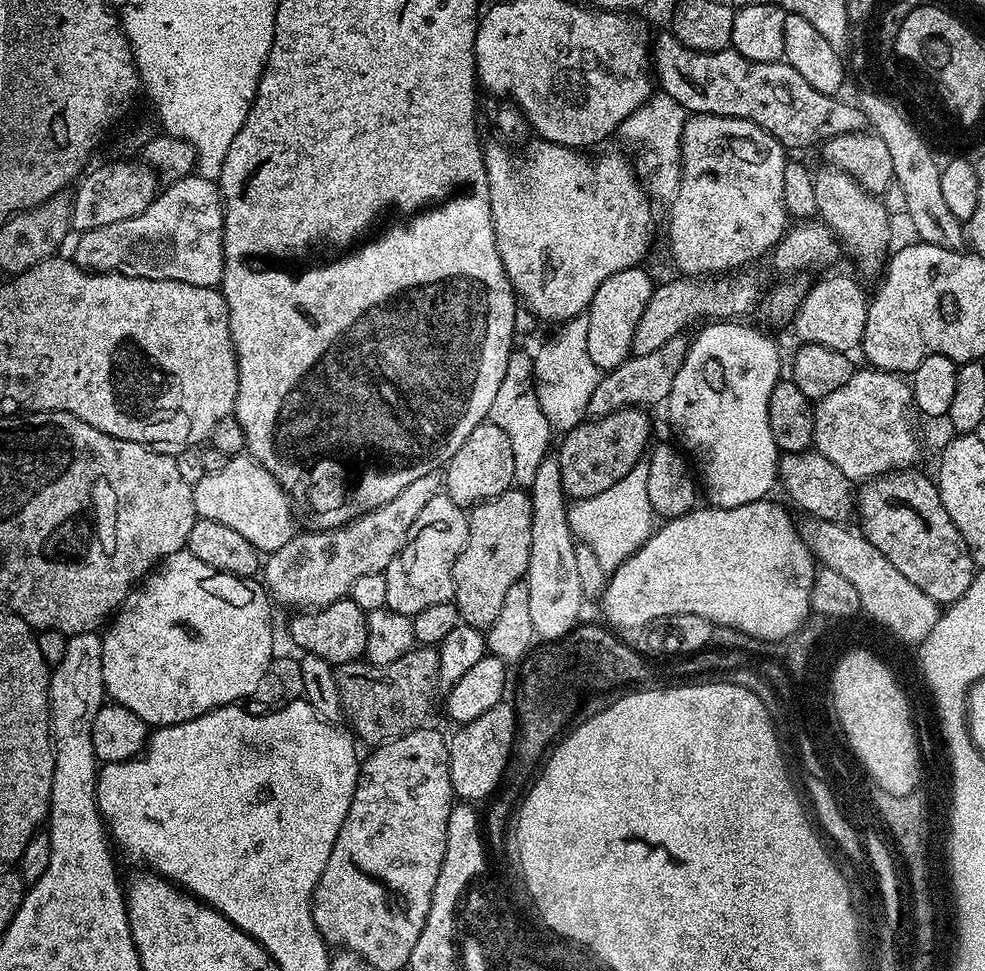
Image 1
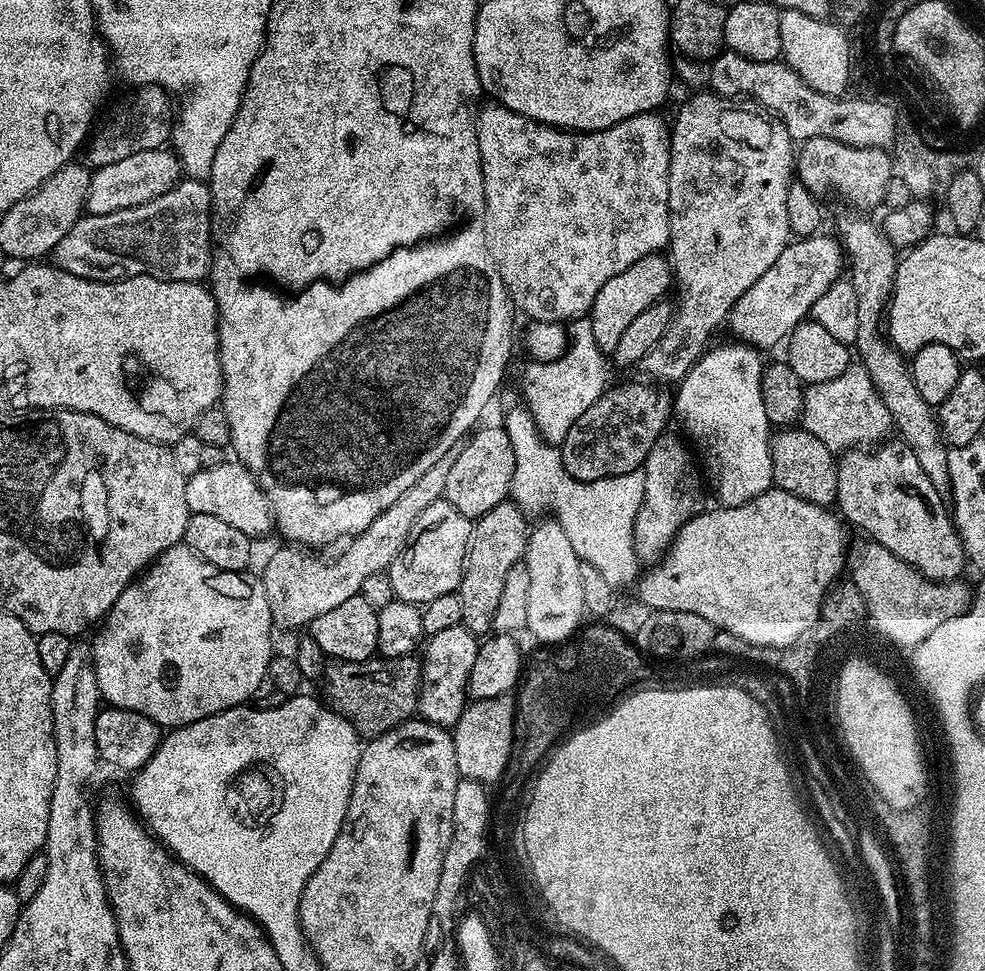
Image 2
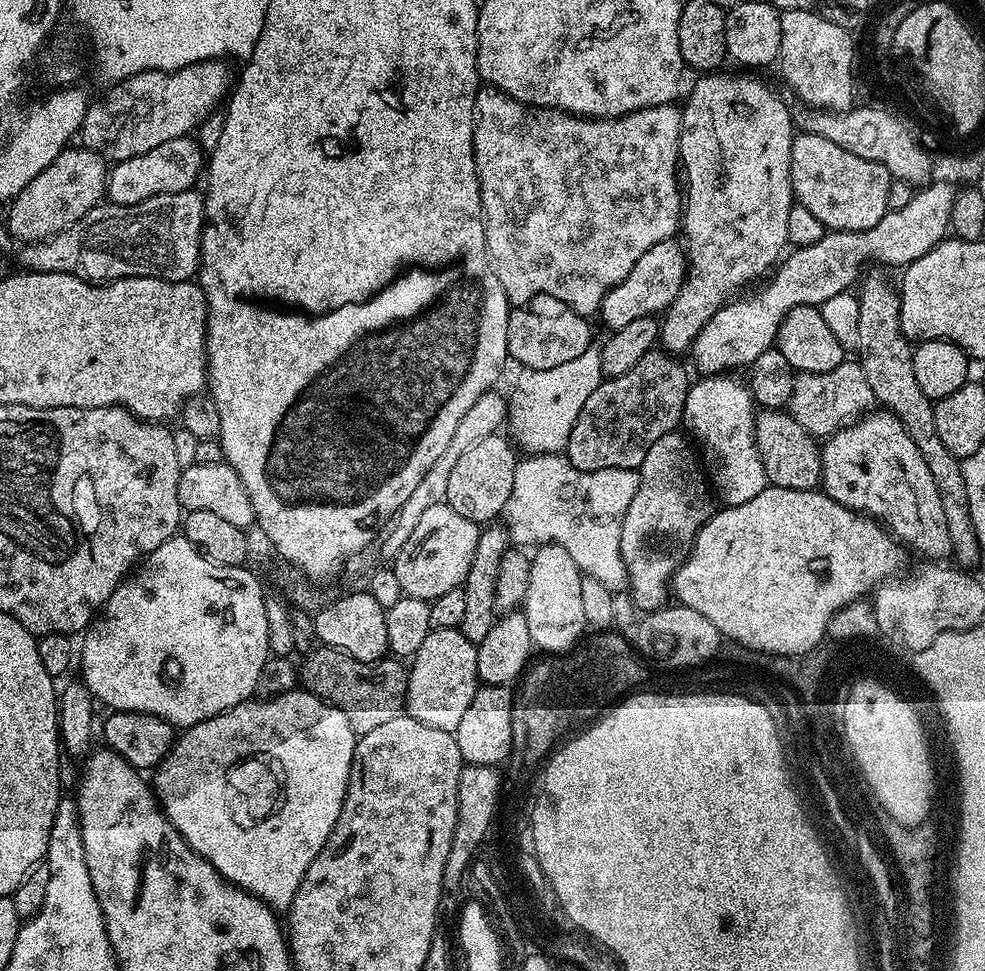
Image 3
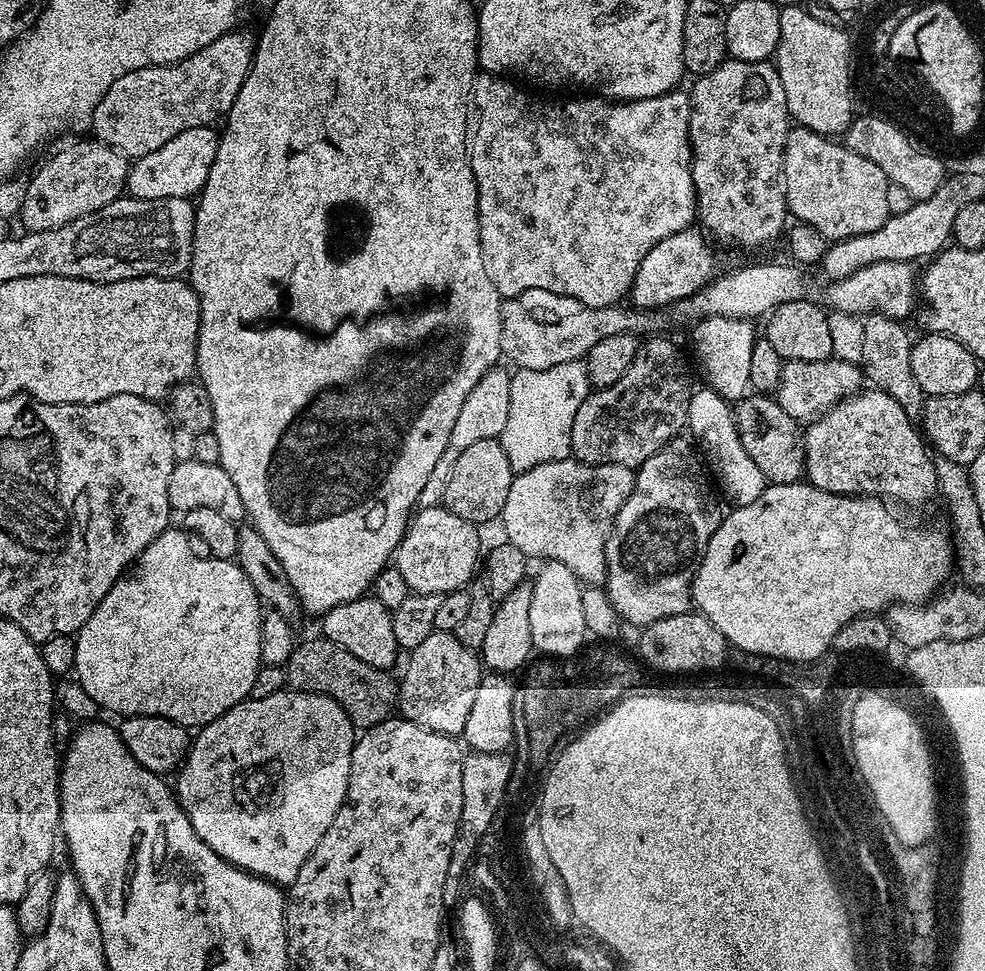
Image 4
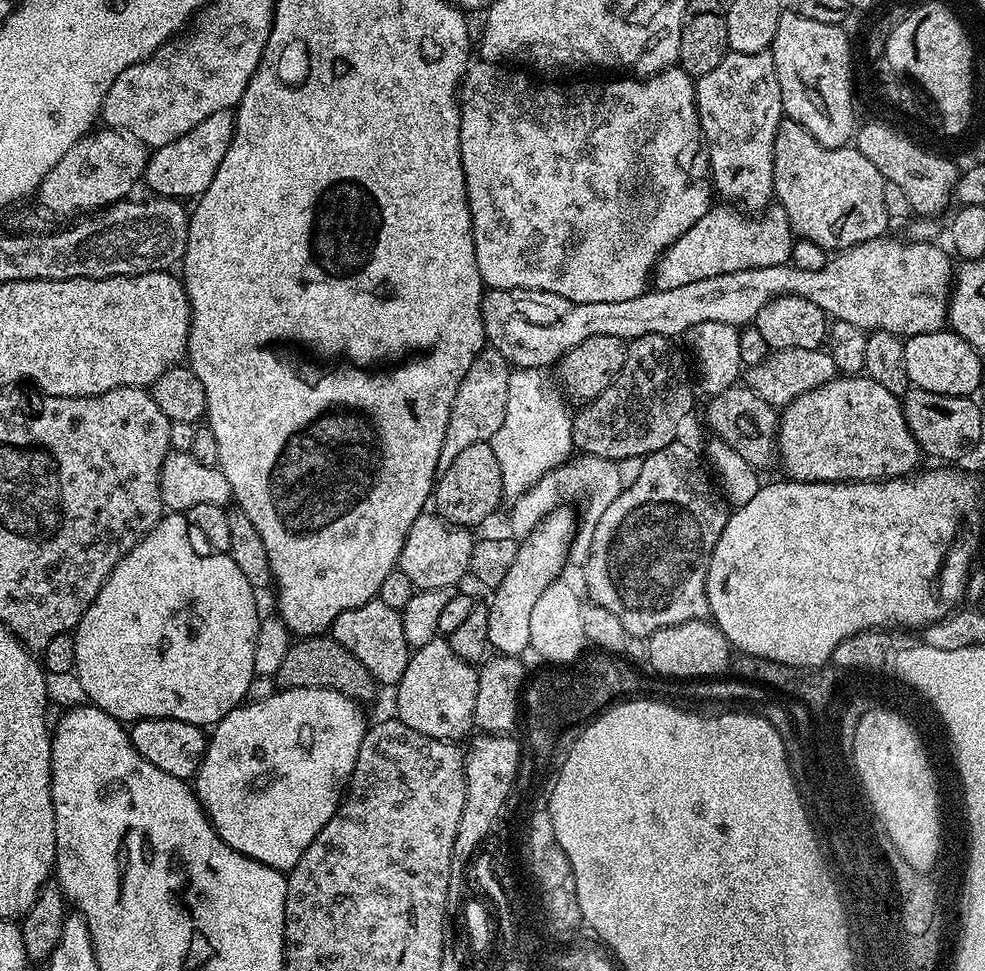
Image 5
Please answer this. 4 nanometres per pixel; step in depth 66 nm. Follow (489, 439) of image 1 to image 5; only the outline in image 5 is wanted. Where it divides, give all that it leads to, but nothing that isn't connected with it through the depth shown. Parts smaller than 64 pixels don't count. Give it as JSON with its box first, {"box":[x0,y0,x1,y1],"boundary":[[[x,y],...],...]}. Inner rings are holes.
{"box":[434,443,505,529],"boundary":[[[491,443],[475,444],[468,449],[462,450],[458,458],[454,458],[454,463],[442,473],[439,473],[438,479],[434,485],[434,511],[437,516],[447,520],[450,524],[457,524],[459,528],[475,529],[475,524],[483,522],[487,516],[492,516],[499,506],[500,500],[505,499],[502,490],[502,469],[498,467],[498,457],[495,456]]]}

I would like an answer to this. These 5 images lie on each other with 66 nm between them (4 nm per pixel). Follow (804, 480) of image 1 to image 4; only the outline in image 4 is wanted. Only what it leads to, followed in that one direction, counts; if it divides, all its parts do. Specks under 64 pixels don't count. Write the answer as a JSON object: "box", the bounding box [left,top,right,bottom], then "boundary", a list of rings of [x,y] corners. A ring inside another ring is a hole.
{"box":[734,394,804,484],"boundary":[[[748,394],[735,405],[734,415],[736,418],[736,429],[740,432],[742,446],[746,446],[746,454],[754,458],[758,470],[762,470],[765,481],[768,484],[795,484],[804,476],[804,445],[802,443],[802,432],[798,422],[782,410],[780,403],[768,394]]]}

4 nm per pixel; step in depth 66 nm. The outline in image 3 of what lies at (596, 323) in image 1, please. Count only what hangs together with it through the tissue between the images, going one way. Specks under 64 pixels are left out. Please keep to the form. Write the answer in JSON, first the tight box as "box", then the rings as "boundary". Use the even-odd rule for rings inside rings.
{"box":[599,239,686,330],"boundary":[[[679,239],[663,240],[658,242],[658,246],[650,246],[638,262],[634,262],[634,267],[618,286],[614,286],[602,298],[599,319],[604,319],[604,324],[608,330],[615,330],[622,326],[630,326],[643,316],[655,317],[668,311],[668,307],[678,298],[678,294],[684,285],[686,275],[686,253]]]}

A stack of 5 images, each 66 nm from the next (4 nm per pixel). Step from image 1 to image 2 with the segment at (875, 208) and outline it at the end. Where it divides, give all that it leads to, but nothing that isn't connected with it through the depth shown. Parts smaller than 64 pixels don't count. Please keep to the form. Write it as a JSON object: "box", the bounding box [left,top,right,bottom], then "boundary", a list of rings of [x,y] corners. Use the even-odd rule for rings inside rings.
{"box":[836,215,951,497],"boundary":[[[852,215],[856,216],[837,218],[836,228],[840,232],[836,232],[846,253],[847,271],[852,271],[850,279],[854,286],[854,295],[858,298],[858,338],[854,345],[855,355],[870,374],[882,402],[886,402],[895,431],[900,431],[899,439],[908,445],[914,458],[918,458],[918,466],[922,466],[930,482],[934,482],[934,490],[938,490],[940,496],[951,497],[949,445],[941,437],[937,413],[933,405],[928,404],[922,394],[918,394],[918,386],[914,386],[909,361],[882,339],[882,317],[887,313],[888,304],[892,301],[898,263],[897,251],[885,236],[883,227],[868,217],[871,215]]]}

